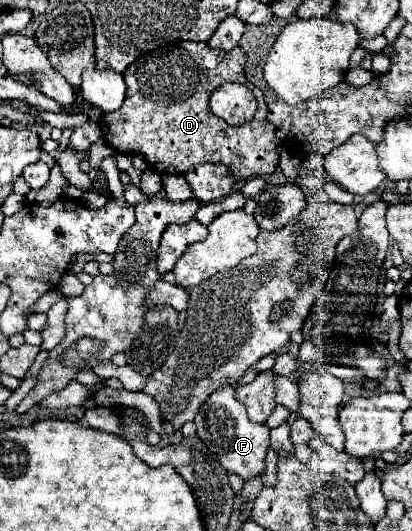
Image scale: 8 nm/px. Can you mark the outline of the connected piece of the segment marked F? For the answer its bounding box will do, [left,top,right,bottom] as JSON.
[193,386,269,480]

